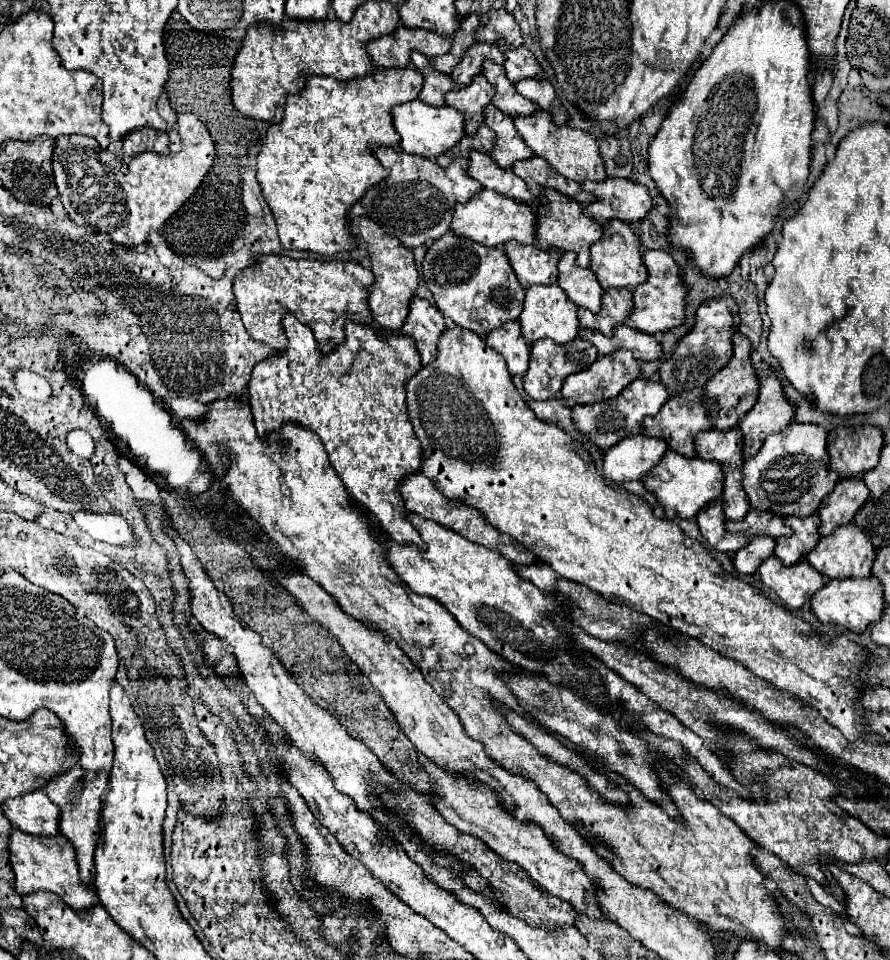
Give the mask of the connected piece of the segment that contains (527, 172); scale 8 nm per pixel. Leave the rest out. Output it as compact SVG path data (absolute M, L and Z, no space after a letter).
M533 156L529 160L517 160L511 166L511 172L515 176L519 176L521 180L525 180L525 184L529 186L531 192L535 192L537 188L545 188L545 180L549 176L553 176L553 168L537 156Z

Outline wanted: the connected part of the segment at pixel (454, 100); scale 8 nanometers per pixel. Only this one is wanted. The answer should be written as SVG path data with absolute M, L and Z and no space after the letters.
M477 74L469 86L457 92L449 92L449 96L445 96L445 104L459 110L465 116L465 132L475 134L483 122L483 108L491 102L493 92L495 90L487 78Z

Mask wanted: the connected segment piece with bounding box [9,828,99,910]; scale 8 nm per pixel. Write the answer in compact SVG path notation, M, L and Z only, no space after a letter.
M13 830L9 838L9 854L11 854L11 868L15 872L15 890L25 896L33 894L37 890L47 890L63 898L71 908L85 910L95 904L99 904L95 890L81 888L79 884L79 872L75 862L75 850L71 842L67 842L63 836L29 836L27 832Z

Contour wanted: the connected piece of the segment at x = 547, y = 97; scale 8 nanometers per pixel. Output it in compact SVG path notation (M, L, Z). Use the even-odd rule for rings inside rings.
M527 78L527 80L515 82L515 88L517 88L517 94L533 100L541 110L549 110L555 100L555 90L549 80Z

